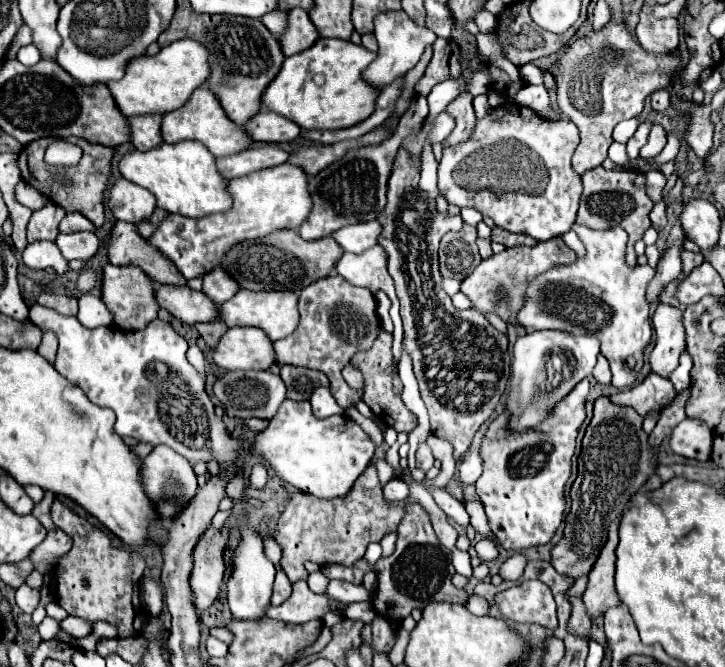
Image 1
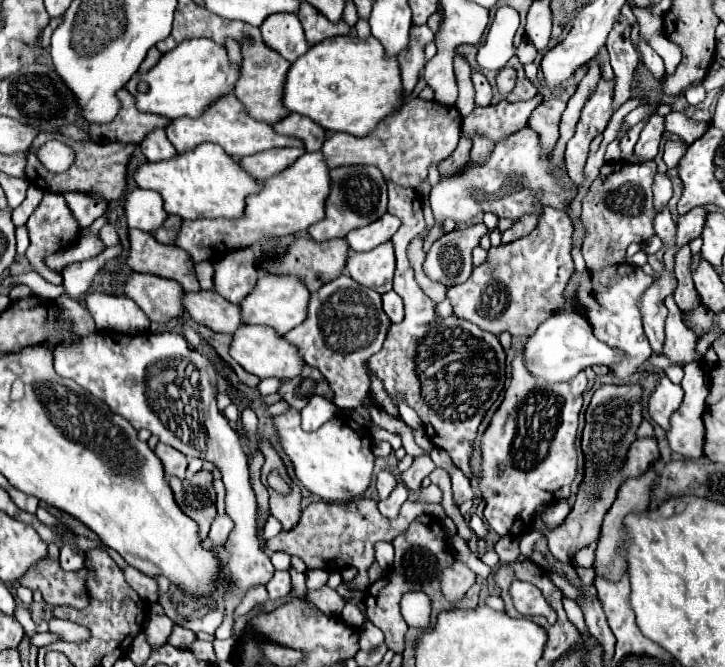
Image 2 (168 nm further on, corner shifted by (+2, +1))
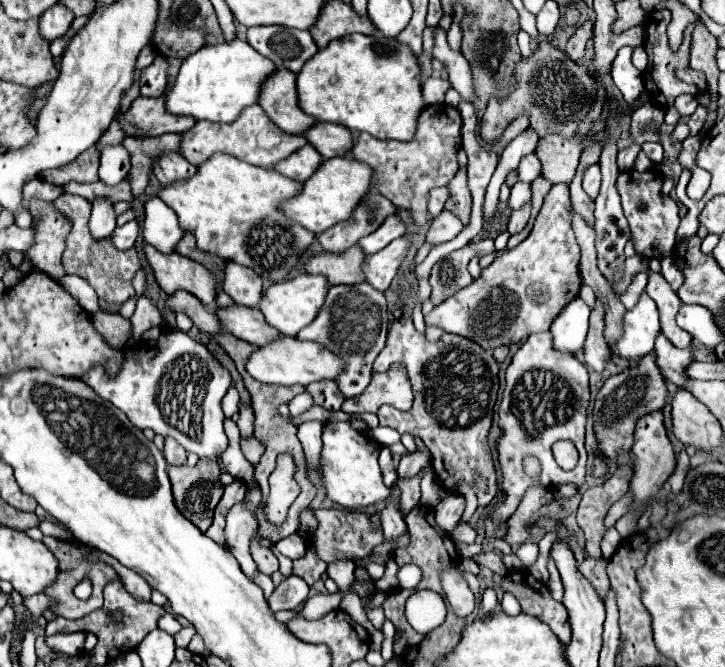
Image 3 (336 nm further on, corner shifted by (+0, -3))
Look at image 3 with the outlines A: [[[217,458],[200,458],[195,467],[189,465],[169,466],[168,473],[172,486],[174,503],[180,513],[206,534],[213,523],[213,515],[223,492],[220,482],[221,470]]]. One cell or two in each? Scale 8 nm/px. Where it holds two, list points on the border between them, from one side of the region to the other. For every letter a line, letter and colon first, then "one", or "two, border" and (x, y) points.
A: one

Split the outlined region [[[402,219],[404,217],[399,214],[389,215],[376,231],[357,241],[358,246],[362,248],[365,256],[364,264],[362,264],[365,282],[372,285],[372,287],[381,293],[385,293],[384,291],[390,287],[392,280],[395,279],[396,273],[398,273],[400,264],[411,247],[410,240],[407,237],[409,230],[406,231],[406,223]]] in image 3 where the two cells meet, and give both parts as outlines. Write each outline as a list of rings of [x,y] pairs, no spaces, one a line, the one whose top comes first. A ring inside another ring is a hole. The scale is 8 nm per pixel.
[[[399,214],[389,215],[376,231],[360,238],[357,244],[362,248],[364,256],[373,255],[380,249],[384,249],[391,241],[407,235],[409,230],[406,231],[406,223],[402,219],[404,217]]]
[[[405,235],[391,241],[377,253],[365,256],[364,264],[362,264],[365,282],[381,293],[385,293],[384,291],[388,290],[392,280],[395,279],[398,268],[411,247],[410,244],[409,238]]]

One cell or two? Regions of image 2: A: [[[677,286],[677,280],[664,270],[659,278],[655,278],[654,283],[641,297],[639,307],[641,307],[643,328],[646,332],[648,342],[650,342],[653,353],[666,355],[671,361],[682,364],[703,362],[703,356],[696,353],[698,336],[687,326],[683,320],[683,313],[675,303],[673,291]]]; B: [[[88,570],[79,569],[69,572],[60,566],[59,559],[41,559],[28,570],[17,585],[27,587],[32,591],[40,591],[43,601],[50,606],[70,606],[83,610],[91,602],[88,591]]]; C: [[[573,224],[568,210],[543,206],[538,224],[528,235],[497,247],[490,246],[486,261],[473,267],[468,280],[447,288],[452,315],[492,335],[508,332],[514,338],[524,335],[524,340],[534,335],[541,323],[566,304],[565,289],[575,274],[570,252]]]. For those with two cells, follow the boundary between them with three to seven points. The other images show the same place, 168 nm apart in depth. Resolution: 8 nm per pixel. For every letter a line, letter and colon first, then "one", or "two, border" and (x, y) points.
A: two, border (672, 294), (670, 293), (663, 300), (667, 314), (664, 320), (664, 339), (661, 353)
B: one
C: one

